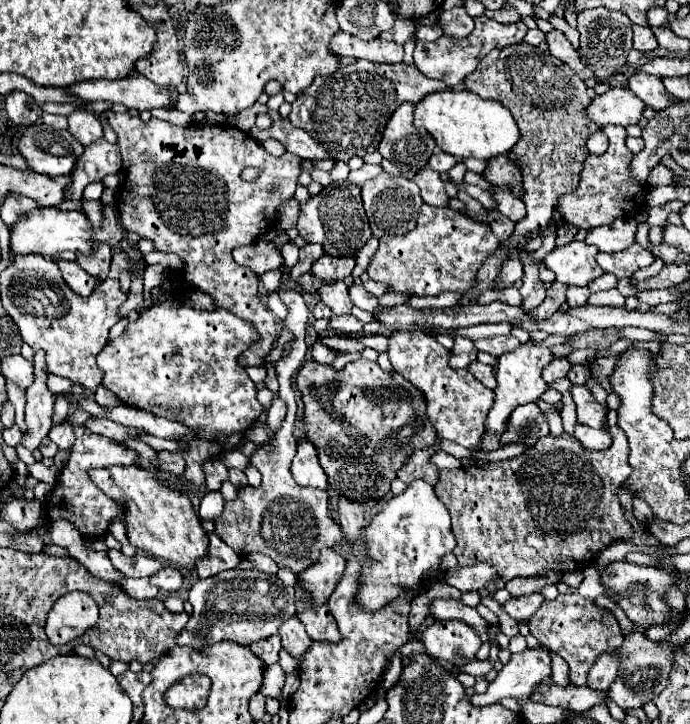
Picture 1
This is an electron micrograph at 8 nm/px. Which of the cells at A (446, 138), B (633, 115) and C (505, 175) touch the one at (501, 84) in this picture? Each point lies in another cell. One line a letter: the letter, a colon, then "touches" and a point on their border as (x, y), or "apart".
A: touches (504, 107)
B: touches (590, 117)
C: touches (522, 180)

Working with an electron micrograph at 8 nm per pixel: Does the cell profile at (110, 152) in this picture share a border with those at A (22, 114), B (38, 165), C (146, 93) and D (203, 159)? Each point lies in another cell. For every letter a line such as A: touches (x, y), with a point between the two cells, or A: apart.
A: apart
B: touches (78, 159)
C: apart
D: touches (121, 157)

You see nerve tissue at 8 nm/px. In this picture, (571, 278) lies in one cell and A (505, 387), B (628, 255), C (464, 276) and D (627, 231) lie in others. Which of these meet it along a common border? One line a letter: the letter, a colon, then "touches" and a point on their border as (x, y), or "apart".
A: apart
B: touches (598, 263)
C: apart
D: touches (592, 245)

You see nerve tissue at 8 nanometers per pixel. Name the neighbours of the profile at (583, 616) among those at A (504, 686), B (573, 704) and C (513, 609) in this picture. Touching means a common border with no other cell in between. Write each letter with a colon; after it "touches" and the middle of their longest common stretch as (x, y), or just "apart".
A: touches (548, 648)
B: touches (577, 685)
C: touches (535, 611)

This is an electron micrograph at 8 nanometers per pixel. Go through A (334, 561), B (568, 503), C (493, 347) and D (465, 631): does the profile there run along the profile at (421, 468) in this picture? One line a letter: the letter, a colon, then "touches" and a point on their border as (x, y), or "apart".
A: apart
B: touches (437, 477)
C: apart
D: apart

